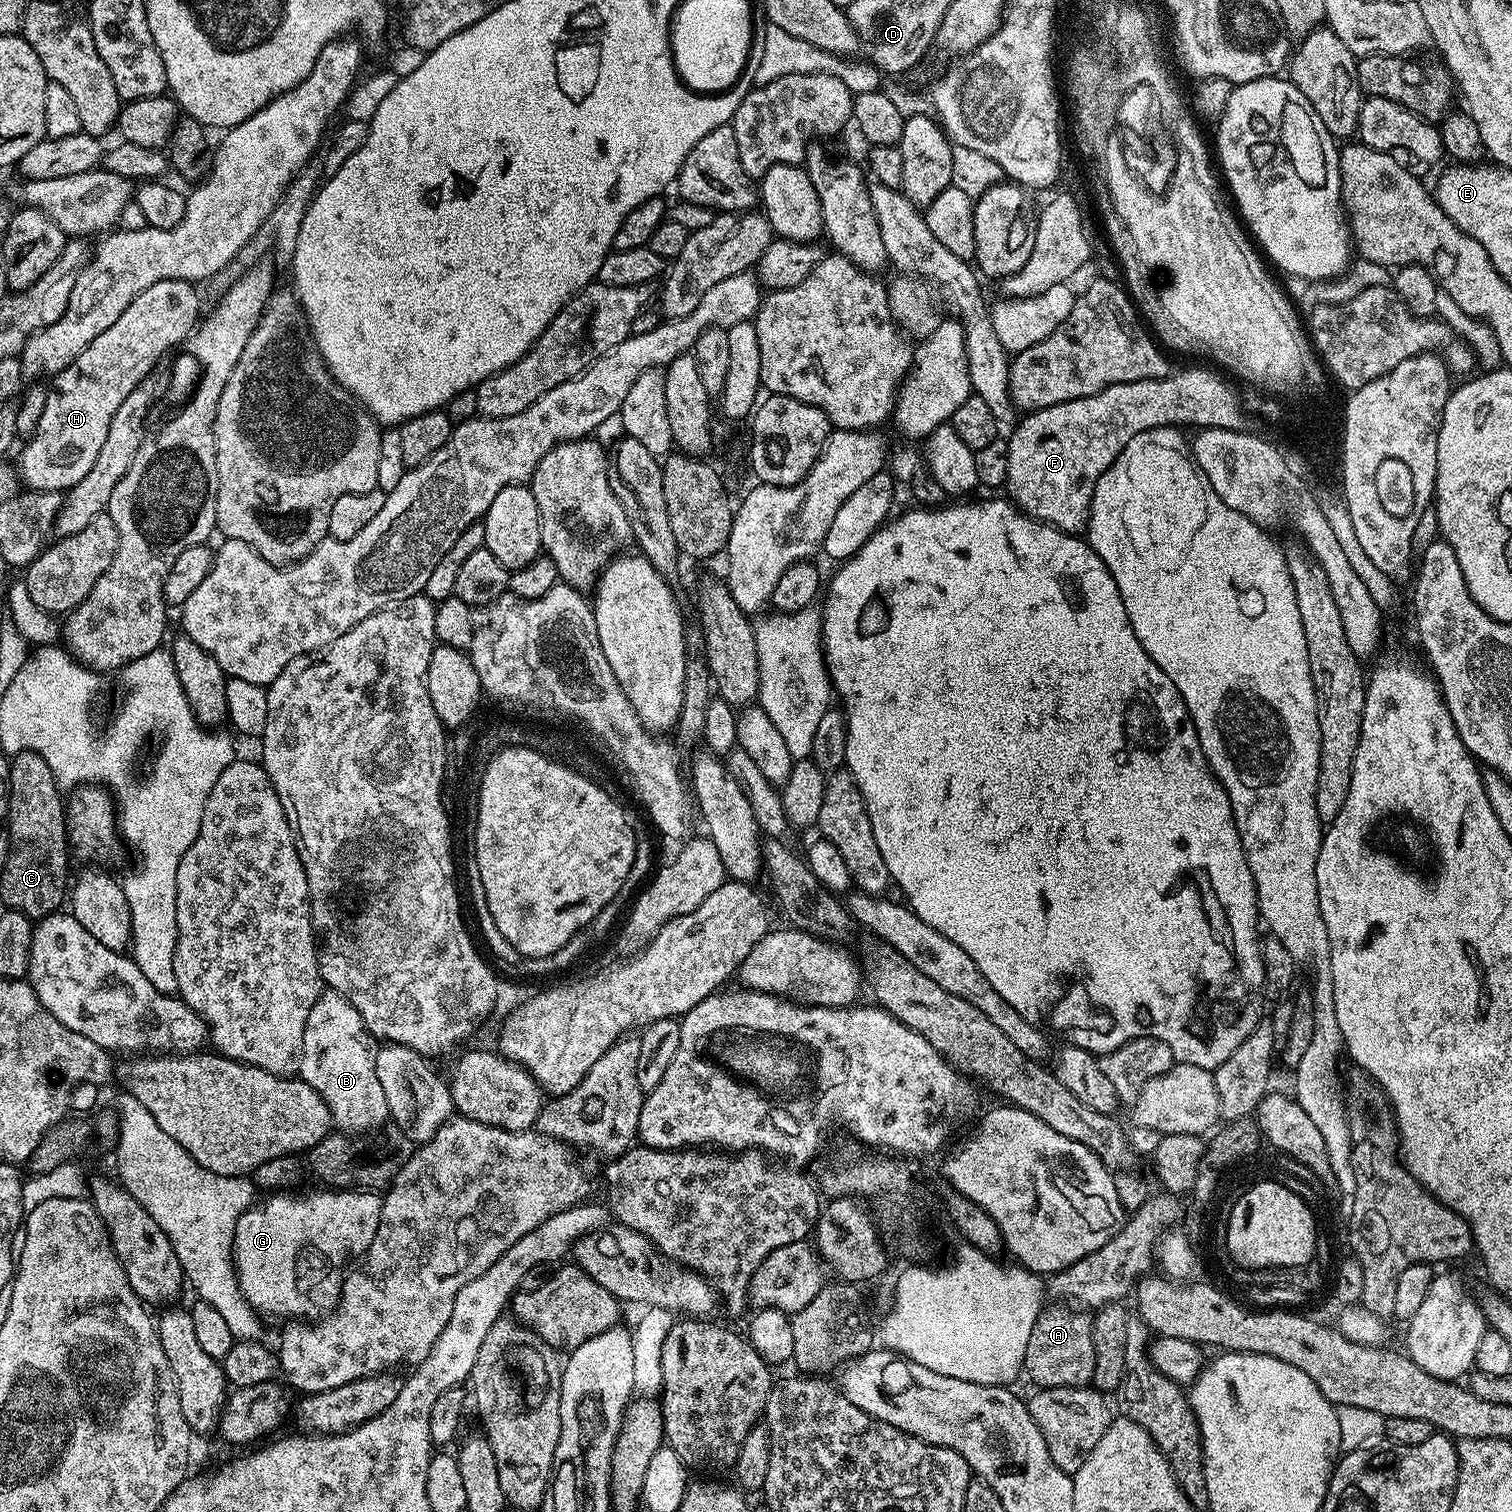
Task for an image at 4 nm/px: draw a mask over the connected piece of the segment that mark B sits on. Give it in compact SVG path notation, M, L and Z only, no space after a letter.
M321 991L310 1018L306 1018L298 1076L318 1090L330 1110L333 1125L345 1134L372 1132L389 1123L386 1093L378 1083L377 1047L377 1041L362 1022L362 1014L354 1010L352 1003L337 992Z

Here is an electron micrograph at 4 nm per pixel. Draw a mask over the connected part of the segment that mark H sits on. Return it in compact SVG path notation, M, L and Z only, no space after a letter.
M191 280L154 282L150 290L142 290L142 294L138 294L138 298L134 298L134 302L122 310L122 318L118 318L108 330L102 331L82 350L76 361L54 376L56 389L45 398L40 417L36 420L36 429L28 445L20 452L18 480L25 489L64 494L86 478L90 466L94 466L94 458L98 458L98 450L102 450L102 442L106 442L106 434L110 434L110 418L114 418L118 406L126 402L126 396L165 359L164 355L175 344L183 345L192 336L202 316L196 288L197 285Z

